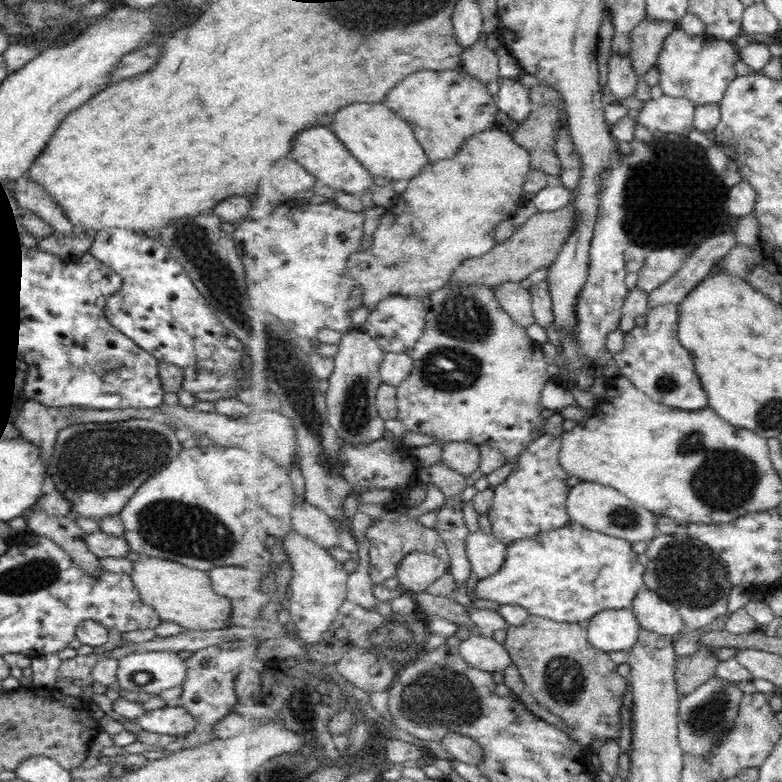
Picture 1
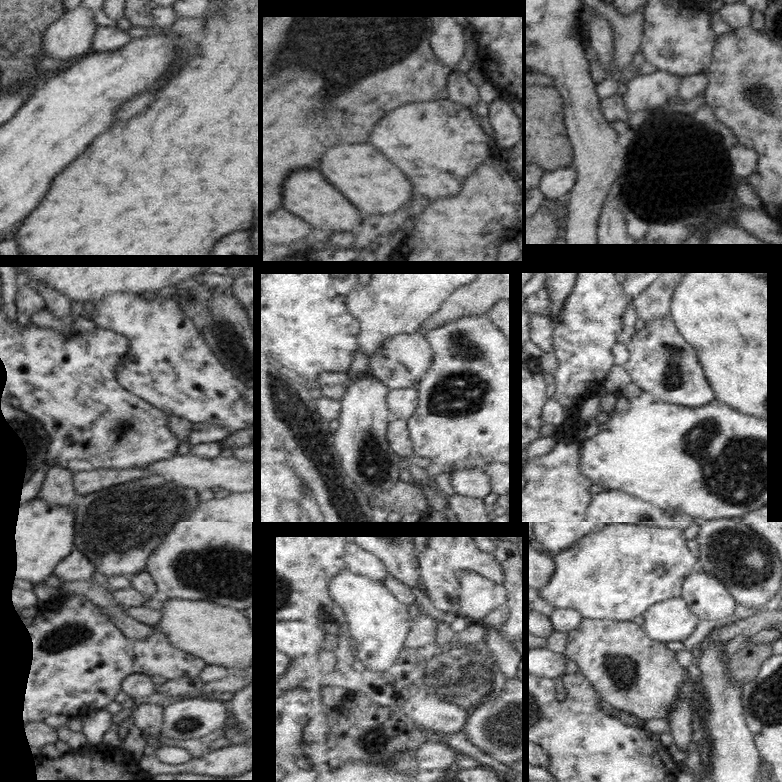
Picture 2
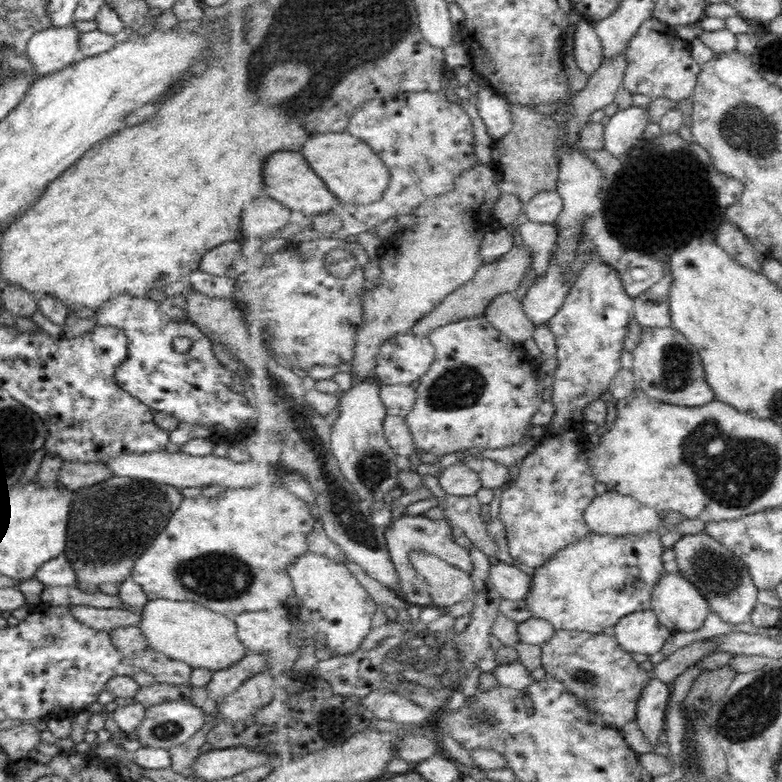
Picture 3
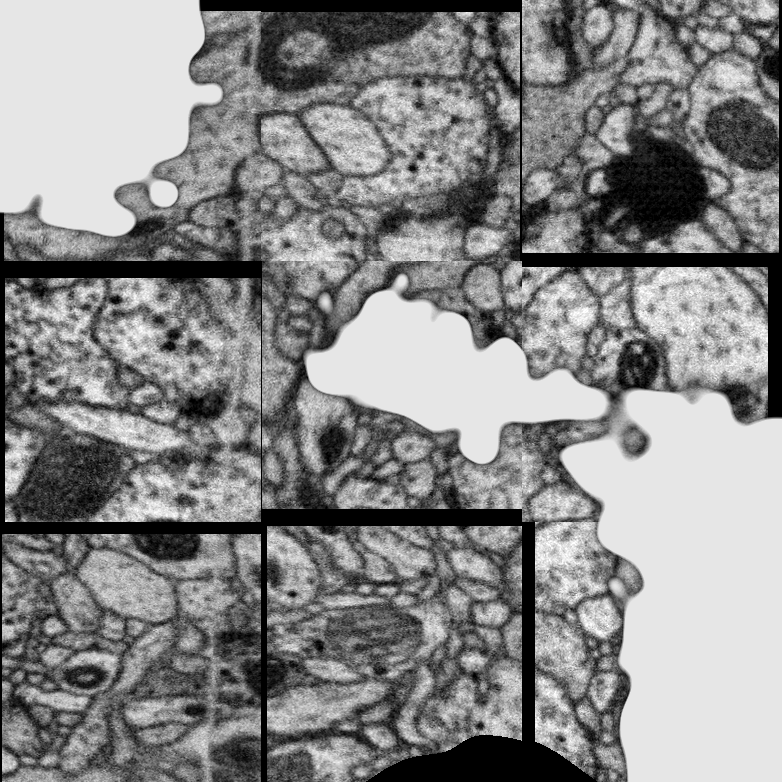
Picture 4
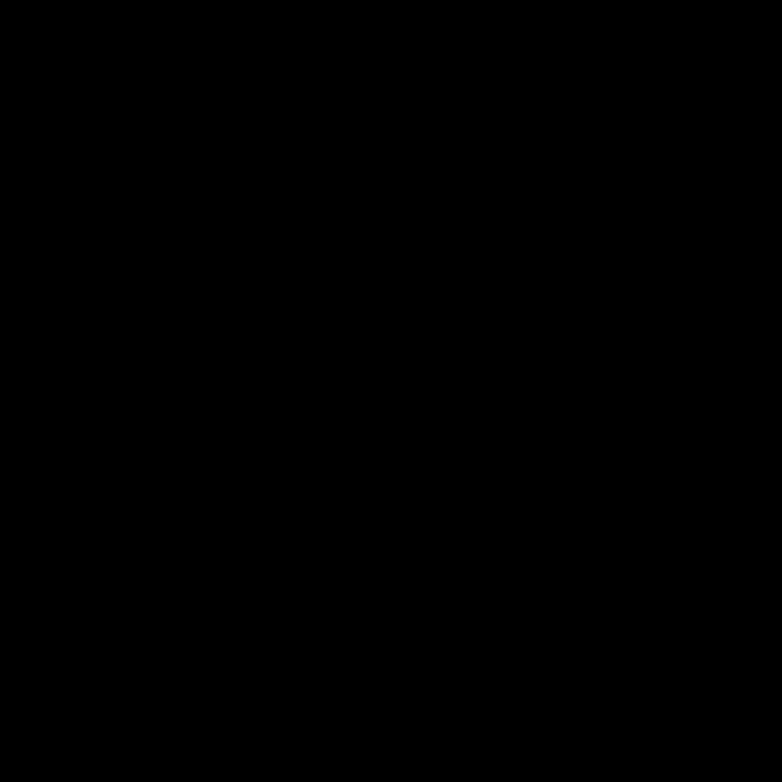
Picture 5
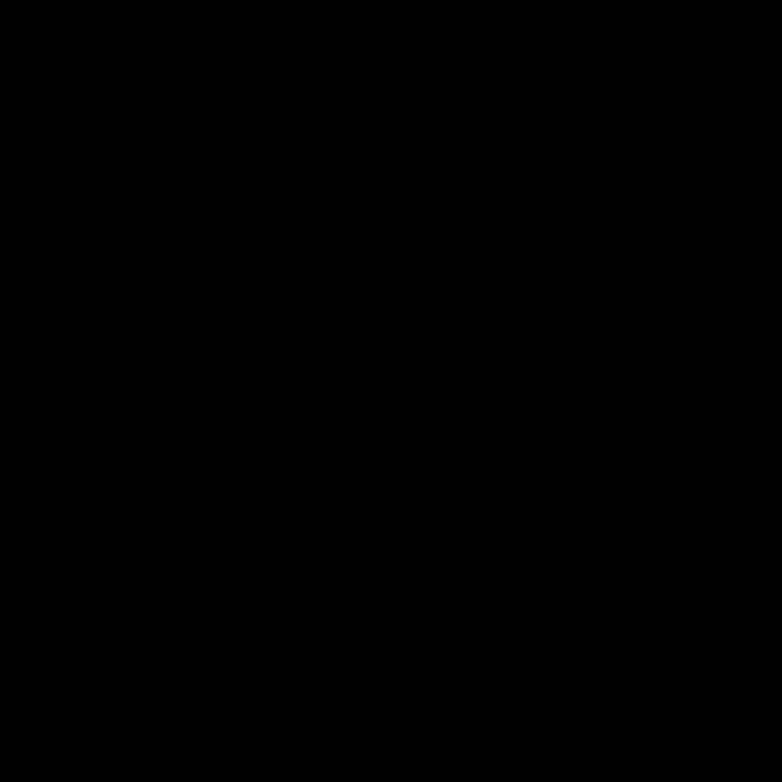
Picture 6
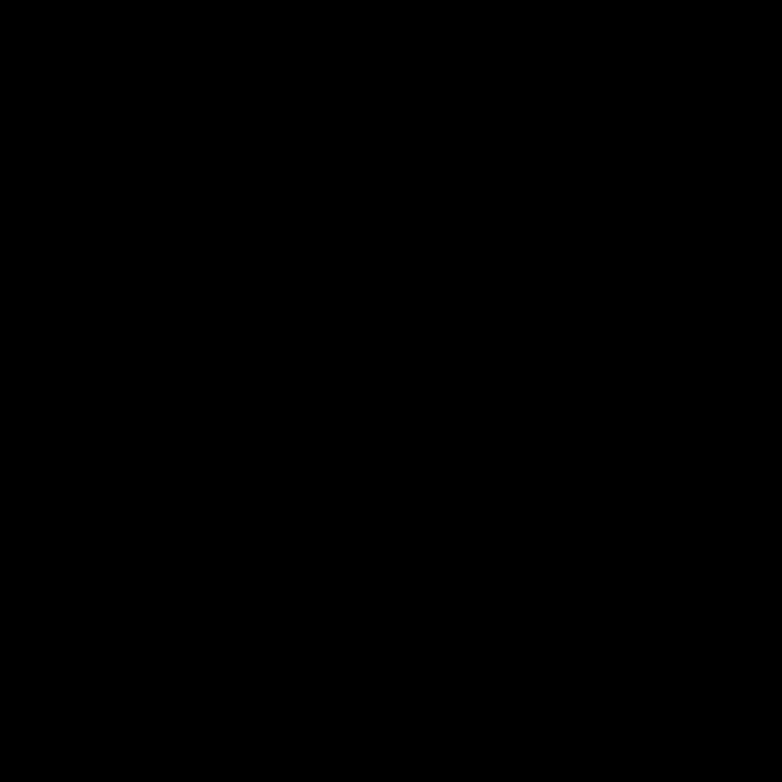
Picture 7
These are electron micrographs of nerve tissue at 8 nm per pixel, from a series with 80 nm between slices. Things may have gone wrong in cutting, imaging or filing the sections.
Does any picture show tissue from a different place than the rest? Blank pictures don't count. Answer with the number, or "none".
none

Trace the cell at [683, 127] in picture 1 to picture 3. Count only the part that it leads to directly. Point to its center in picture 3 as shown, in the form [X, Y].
[625, 126]

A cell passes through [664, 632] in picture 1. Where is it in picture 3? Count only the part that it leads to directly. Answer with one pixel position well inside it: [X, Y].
[681, 605]

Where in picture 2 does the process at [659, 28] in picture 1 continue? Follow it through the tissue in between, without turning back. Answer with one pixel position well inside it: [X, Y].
[629, 30]

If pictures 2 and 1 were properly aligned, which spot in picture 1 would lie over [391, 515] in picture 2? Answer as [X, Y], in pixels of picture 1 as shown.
[371, 479]

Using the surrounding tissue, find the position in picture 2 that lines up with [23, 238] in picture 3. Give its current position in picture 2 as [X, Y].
[33, 232]

